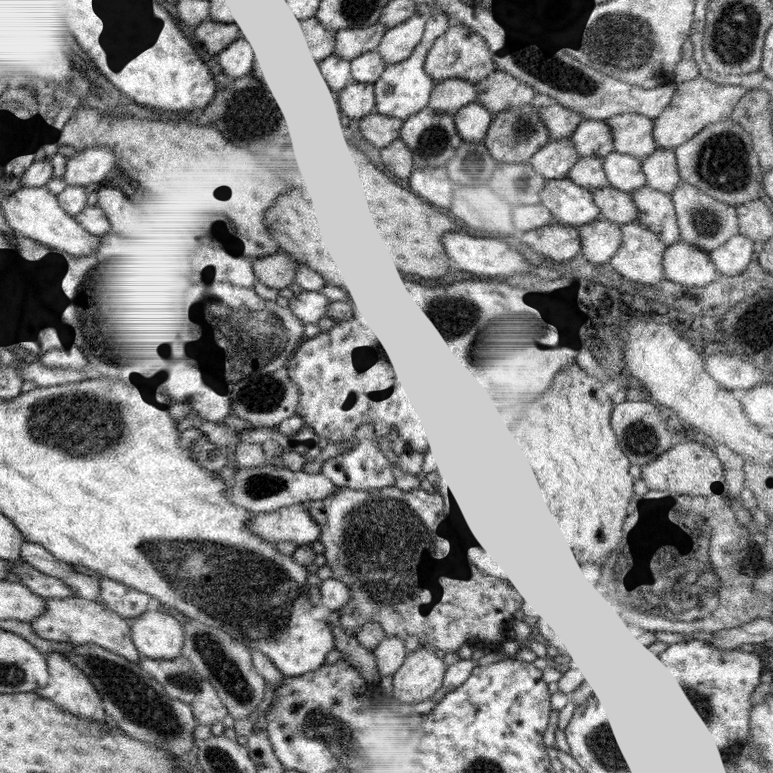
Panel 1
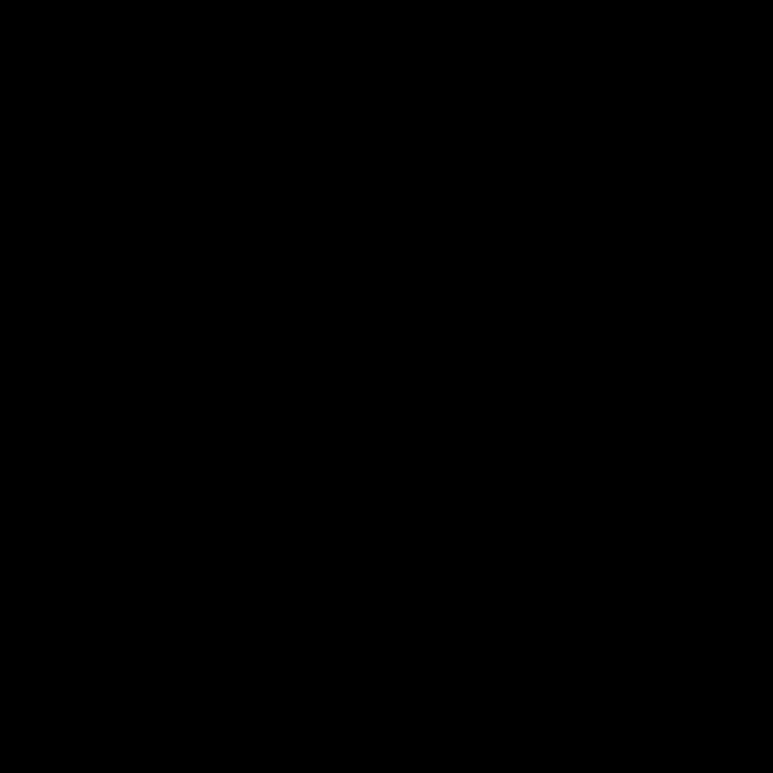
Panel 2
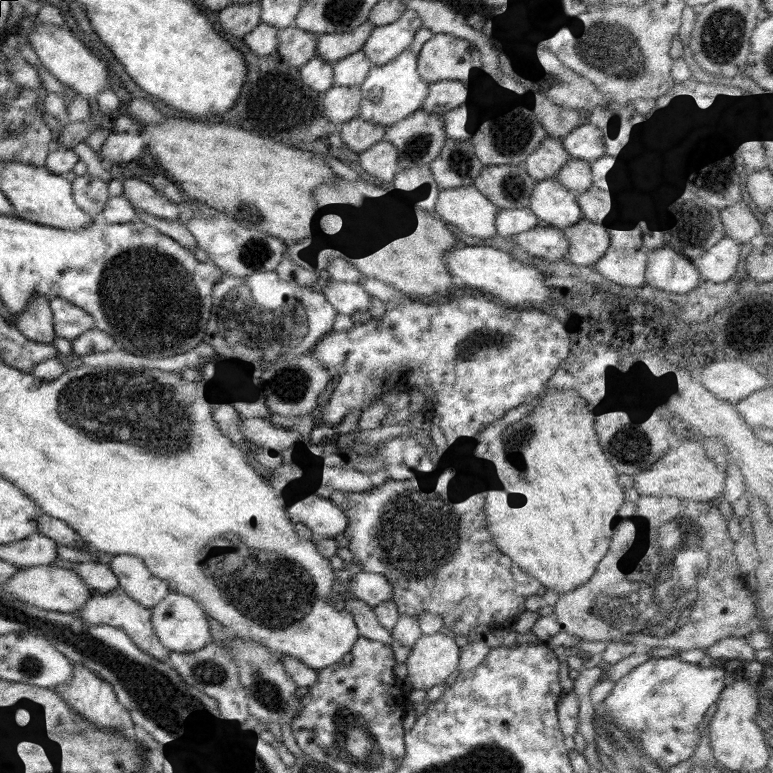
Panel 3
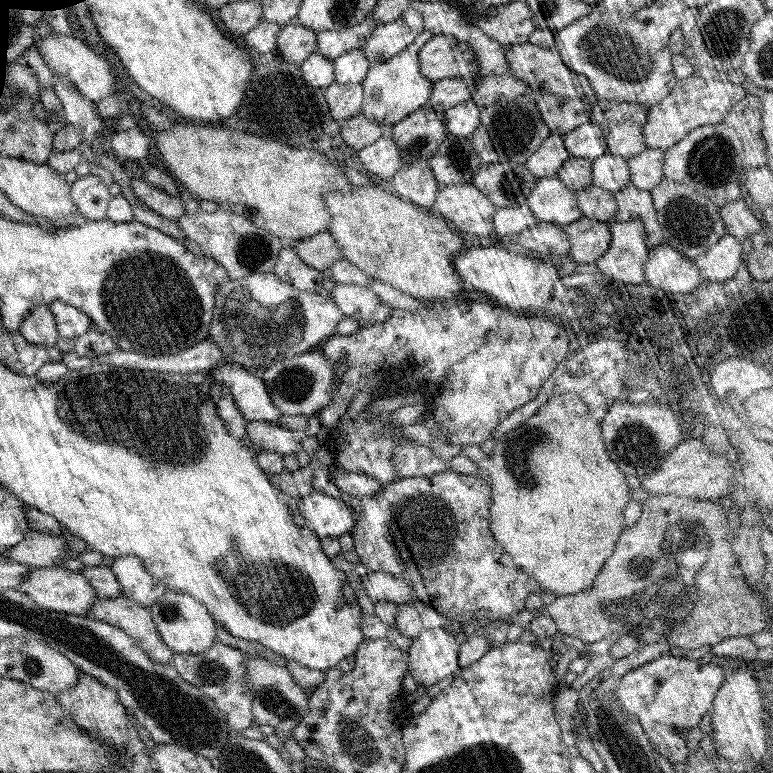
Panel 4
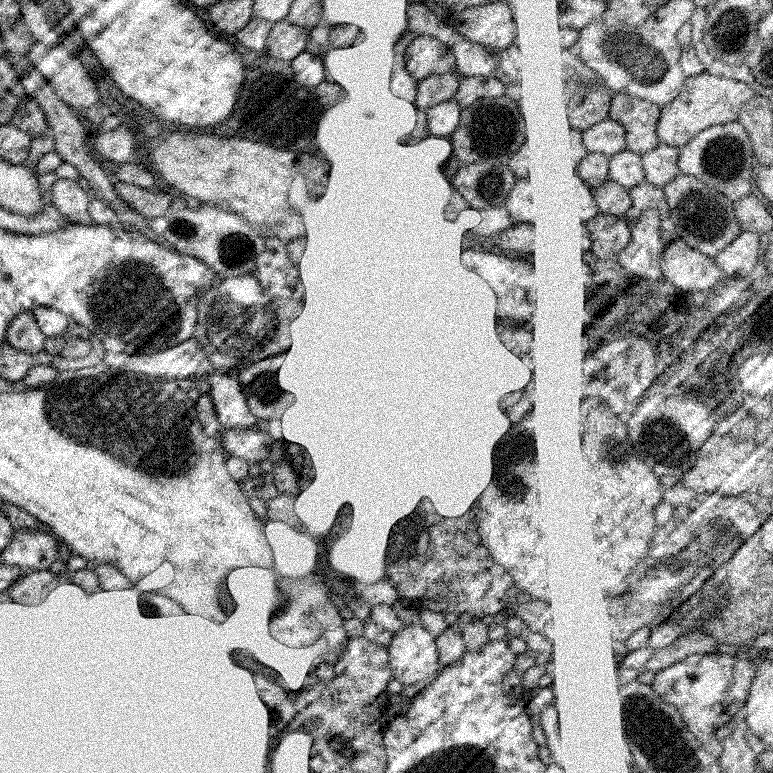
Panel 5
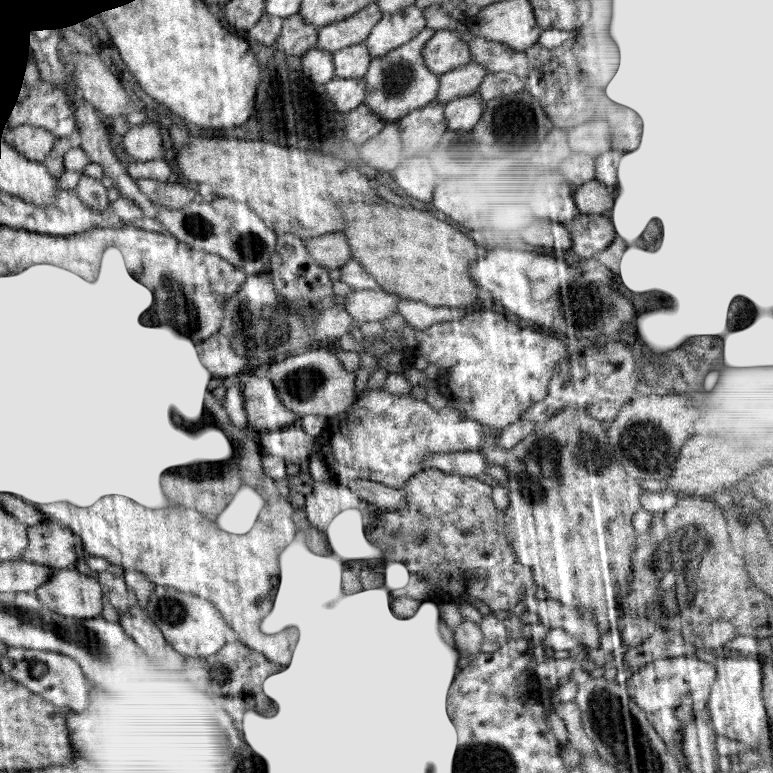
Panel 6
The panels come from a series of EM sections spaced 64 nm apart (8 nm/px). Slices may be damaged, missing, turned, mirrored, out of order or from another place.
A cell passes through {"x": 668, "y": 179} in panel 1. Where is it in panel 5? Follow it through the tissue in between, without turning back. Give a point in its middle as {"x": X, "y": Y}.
{"x": 660, "y": 167}

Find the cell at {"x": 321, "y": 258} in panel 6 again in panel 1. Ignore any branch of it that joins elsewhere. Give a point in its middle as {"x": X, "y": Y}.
{"x": 276, "y": 272}

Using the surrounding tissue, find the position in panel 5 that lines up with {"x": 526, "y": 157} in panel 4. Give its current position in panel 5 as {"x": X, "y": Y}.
{"x": 505, "y": 159}

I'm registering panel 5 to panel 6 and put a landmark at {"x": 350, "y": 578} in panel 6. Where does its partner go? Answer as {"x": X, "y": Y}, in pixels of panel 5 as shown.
{"x": 319, "y": 581}

